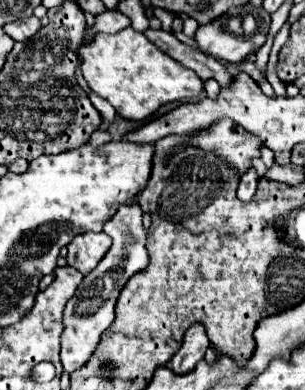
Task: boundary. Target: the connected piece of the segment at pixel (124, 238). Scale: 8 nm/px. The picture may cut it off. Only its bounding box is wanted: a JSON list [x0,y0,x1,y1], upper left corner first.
[61,196,149,374]

